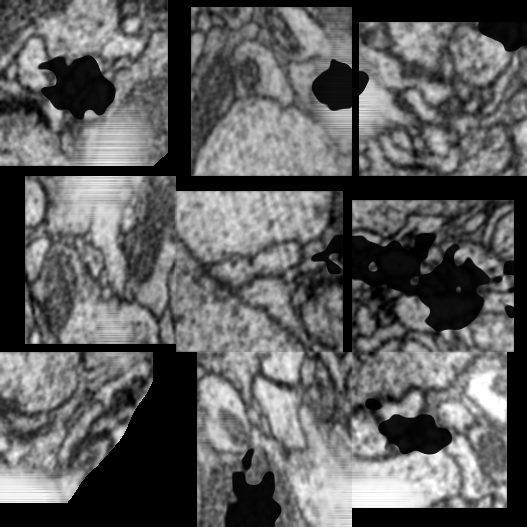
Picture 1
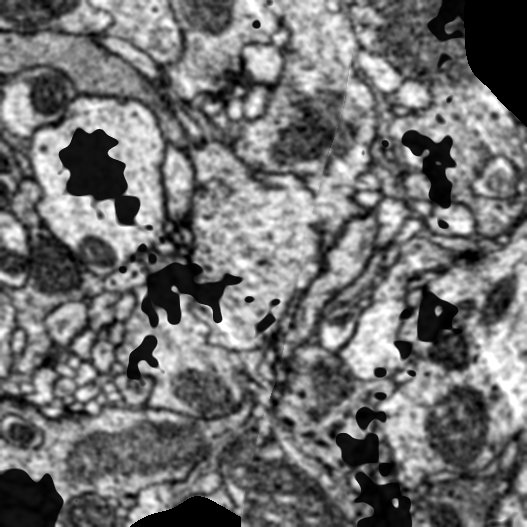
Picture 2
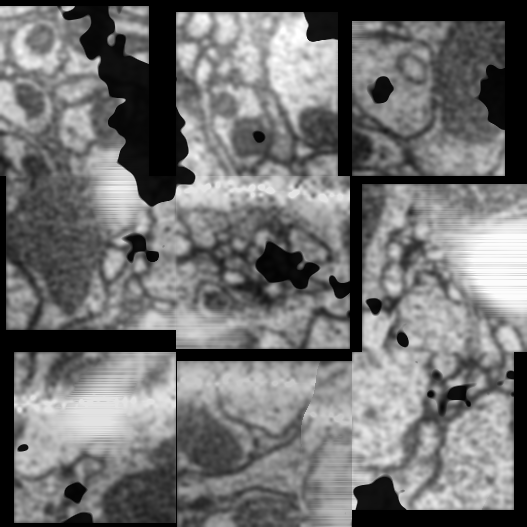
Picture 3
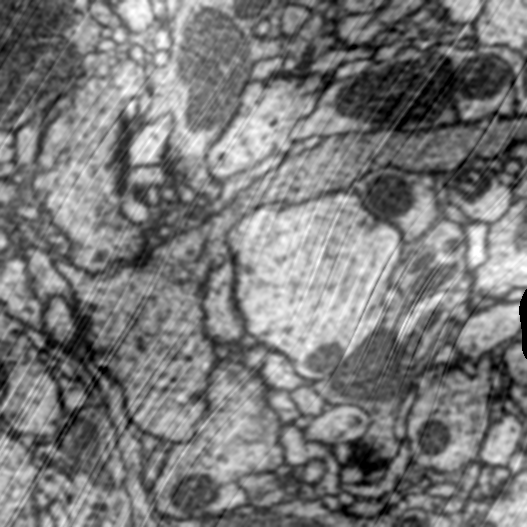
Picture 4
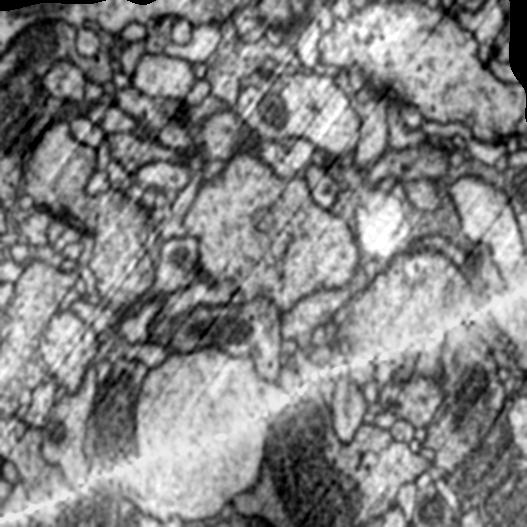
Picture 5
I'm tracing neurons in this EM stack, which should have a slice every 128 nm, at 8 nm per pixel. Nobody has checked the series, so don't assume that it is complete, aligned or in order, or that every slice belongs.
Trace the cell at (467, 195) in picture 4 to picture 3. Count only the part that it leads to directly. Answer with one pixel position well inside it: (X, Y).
(18, 100)

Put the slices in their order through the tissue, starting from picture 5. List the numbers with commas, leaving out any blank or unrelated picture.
5, 1, 4, 2, 3

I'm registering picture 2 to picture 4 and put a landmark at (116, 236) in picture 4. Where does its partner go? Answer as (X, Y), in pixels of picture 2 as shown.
(291, 142)

